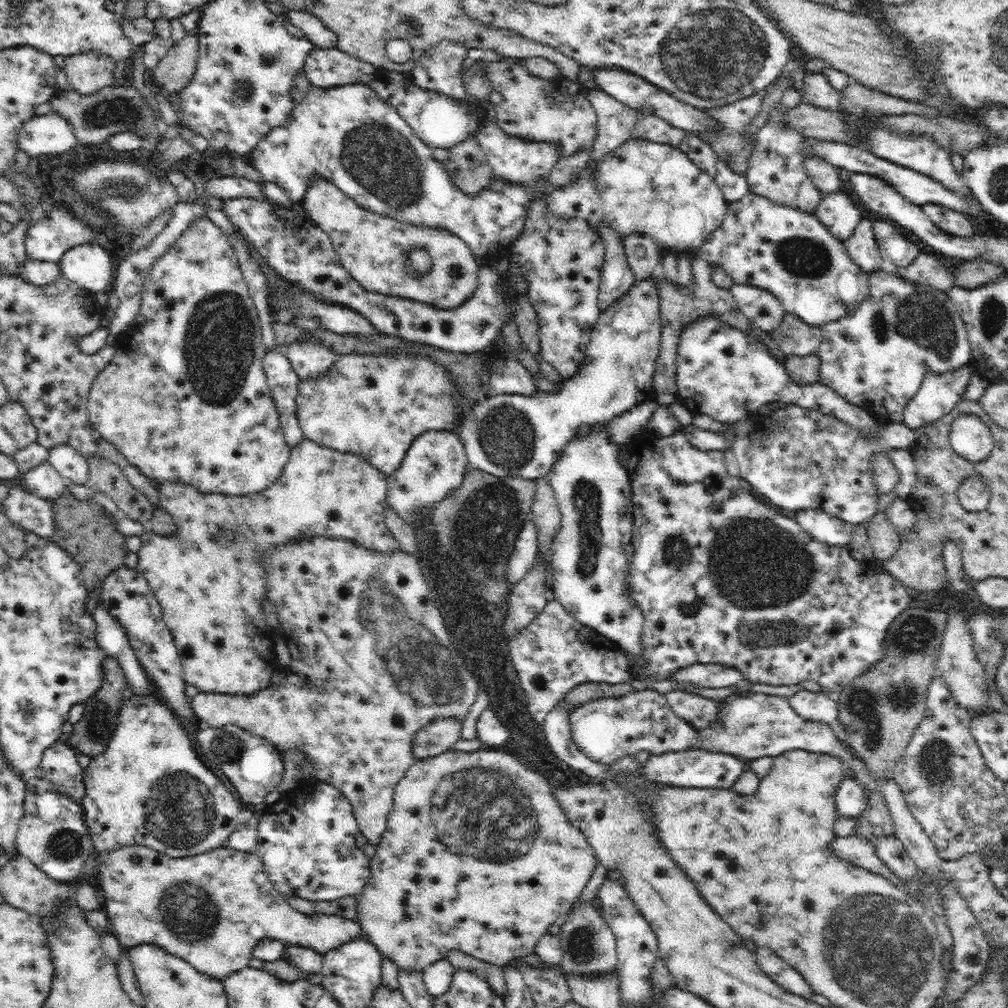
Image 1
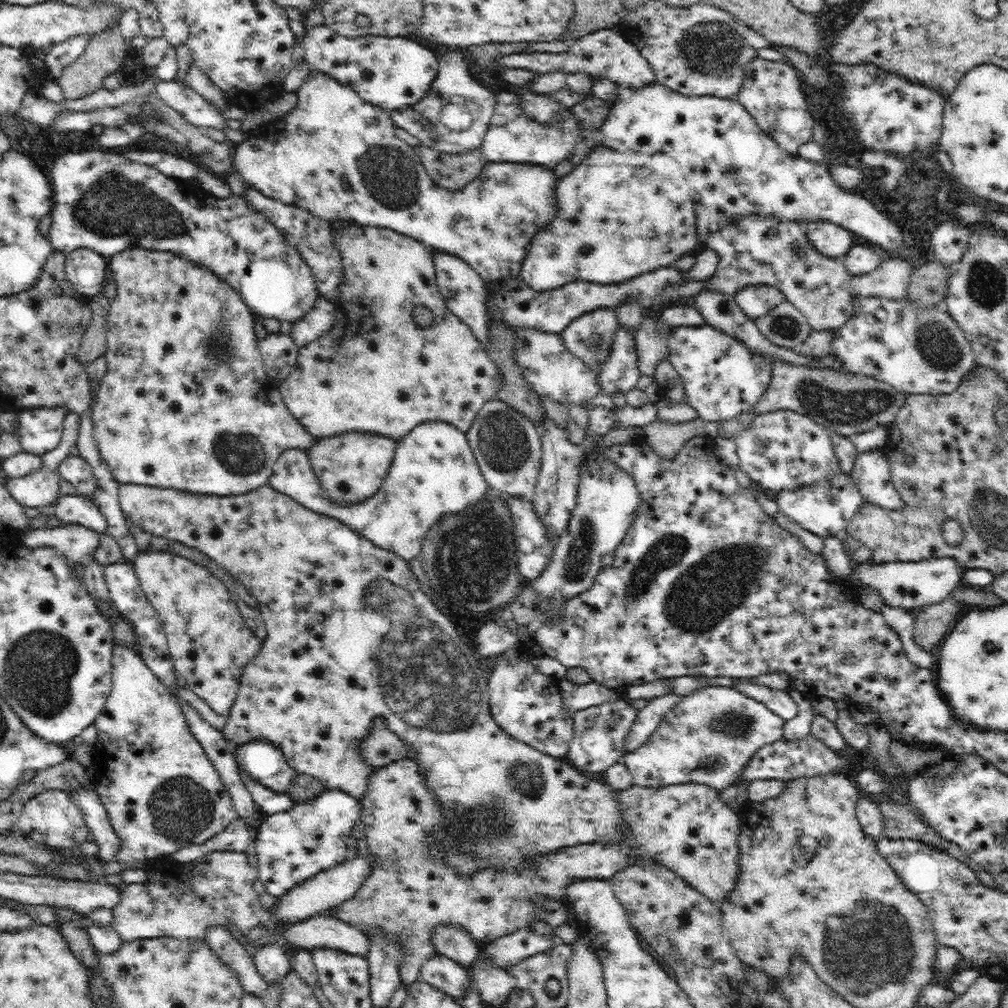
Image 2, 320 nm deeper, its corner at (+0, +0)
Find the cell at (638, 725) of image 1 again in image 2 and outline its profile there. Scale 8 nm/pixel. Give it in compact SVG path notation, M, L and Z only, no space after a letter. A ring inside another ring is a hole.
M627 698L602 702L578 710L573 715L573 736L566 760L572 762L579 771L588 772L602 772L622 761L622 757L627 753L625 749L626 735L630 732L637 714L638 710L632 707Z

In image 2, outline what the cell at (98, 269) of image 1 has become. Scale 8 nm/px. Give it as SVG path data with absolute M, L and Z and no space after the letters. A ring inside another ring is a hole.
M93 250L65 253L65 273L78 293L89 298L99 295L106 281L106 260Z

